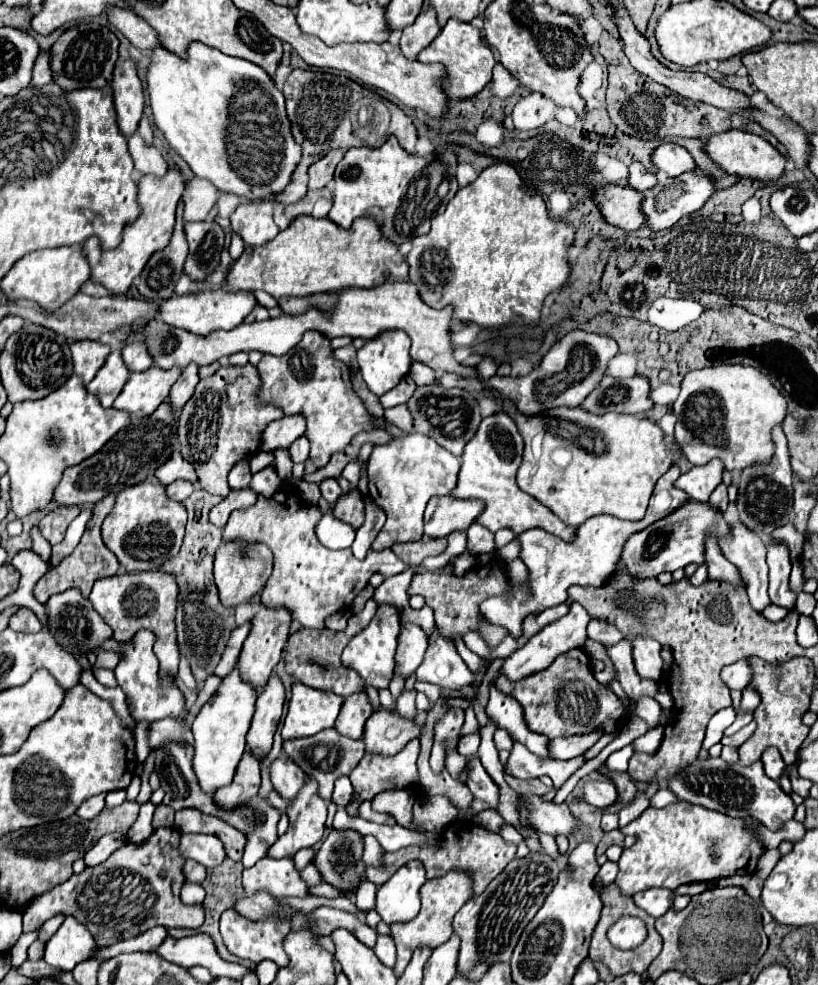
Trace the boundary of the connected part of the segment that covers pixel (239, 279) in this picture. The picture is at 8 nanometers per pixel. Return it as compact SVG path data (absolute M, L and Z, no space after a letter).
M299 215L287 229L279 231L279 235L267 241L263 247L245 247L239 259L235 259L225 277L227 291L239 289L261 289L279 297L305 297L313 293L325 291L343 291L343 287L379 287L379 283L395 283L409 279L409 265L405 257L397 251L397 245L381 237L379 225L375 219L355 219L351 229L343 229L331 219L315 219L311 215Z

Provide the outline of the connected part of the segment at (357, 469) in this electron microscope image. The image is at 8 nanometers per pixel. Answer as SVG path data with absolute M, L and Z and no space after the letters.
M351 461L351 463L343 469L341 477L345 477L345 479L349 479L349 481L351 481L351 489L357 489L359 473L361 473L361 461Z

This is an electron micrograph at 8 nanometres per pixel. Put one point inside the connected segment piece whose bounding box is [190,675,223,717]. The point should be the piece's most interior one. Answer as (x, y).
(212, 683)

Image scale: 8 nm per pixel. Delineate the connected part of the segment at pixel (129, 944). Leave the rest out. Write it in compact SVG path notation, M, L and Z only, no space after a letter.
M153 927L137 937L131 937L131 939L125 939L121 943L115 943L111 947L97 947L97 955L95 959L103 961L107 959L107 955L115 957L119 953L129 953L129 951L153 951L159 947L159 943L163 943L163 939L167 937L167 929L165 927Z

